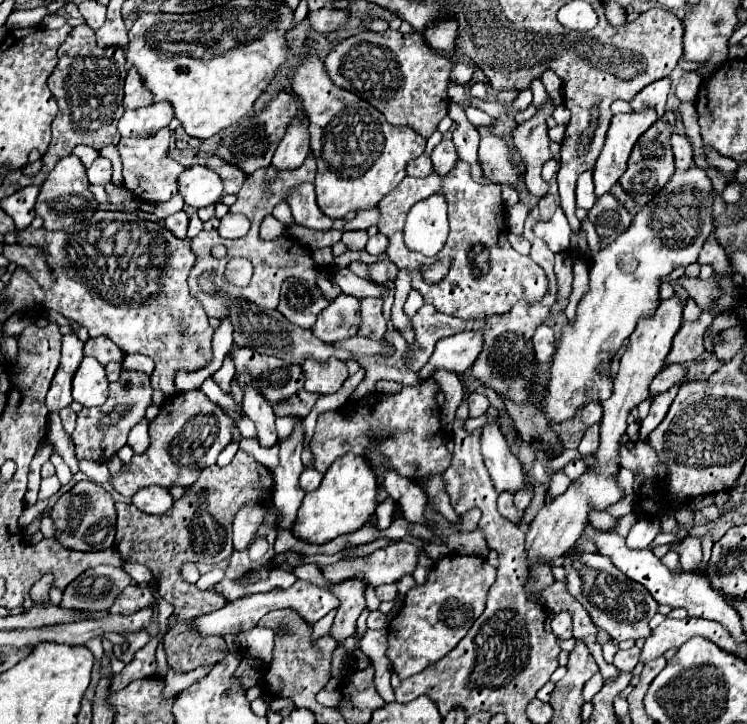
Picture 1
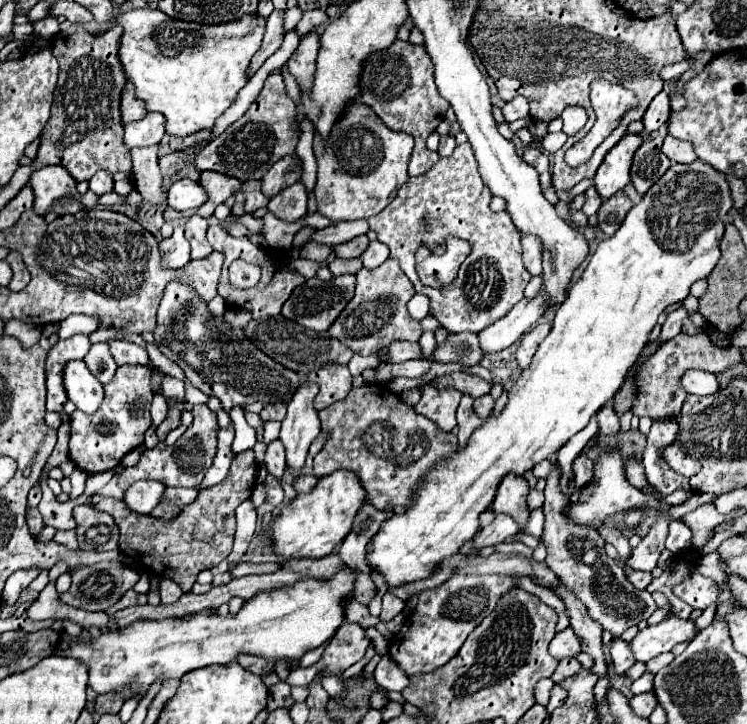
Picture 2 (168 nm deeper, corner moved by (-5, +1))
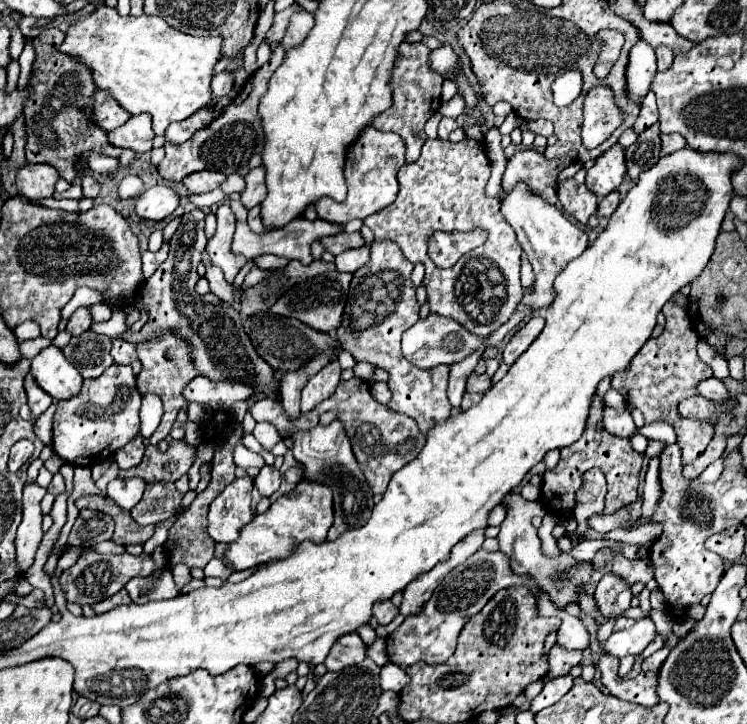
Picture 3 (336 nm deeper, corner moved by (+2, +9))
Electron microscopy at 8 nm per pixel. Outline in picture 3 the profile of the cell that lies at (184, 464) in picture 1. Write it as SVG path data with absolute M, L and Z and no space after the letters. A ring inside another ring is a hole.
M173 441L169 451L165 451L165 453L161 453L157 447L149 445L145 449L143 461L137 467L131 467L127 471L119 471L119 477L121 479L139 477L145 483L177 481L193 465L195 453L197 453L195 447L187 445L185 441Z

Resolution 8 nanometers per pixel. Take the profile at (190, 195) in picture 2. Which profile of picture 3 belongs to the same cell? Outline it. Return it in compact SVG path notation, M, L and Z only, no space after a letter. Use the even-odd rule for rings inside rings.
M155 185L135 199L135 213L147 221L167 219L179 205L179 195L167 185Z

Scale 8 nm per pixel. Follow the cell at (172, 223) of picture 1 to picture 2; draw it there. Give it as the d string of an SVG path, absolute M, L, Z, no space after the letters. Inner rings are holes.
M176 225L174 235L160 241L160 249L164 253L164 267L178 269L186 265L190 261L190 243L184 237L184 225Z

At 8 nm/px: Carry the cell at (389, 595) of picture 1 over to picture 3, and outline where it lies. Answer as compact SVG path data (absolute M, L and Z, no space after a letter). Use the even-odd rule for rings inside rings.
M385 601L385 603L377 603L375 609L373 609L373 615L377 619L379 625L387 625L391 623L395 617L397 617L397 607L391 603L391 601Z

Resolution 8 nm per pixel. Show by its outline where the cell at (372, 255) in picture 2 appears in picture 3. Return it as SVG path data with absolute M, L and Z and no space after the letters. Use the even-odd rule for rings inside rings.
M369 245L345 251L335 257L335 269L339 273L355 273L359 267L363 267L369 261Z

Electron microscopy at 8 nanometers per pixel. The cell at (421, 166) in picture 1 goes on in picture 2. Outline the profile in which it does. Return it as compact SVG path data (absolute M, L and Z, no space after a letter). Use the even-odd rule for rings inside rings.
M396 39L390 47L374 51L362 65L358 97L362 103L372 107L372 111L386 123L386 127L414 135L416 145L408 167L410 175L418 177L436 165L440 155L420 155L420 151L424 151L421 154L438 154L427 149L424 141L444 121L450 103L444 97L440 97L434 85L434 63L430 61L430 55L426 53L424 45L412 45L410 41Z

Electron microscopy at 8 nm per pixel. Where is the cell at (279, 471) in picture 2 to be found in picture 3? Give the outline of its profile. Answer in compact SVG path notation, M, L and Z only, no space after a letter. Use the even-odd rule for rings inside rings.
M265 465L259 475L255 477L255 487L259 489L261 497L271 497L281 485L281 473L275 467Z

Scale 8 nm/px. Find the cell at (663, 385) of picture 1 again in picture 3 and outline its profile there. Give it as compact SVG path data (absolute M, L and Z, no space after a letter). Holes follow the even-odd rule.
M715 377L701 381L701 383L699 383L699 393L701 393L703 397L711 399L711 401L725 401L725 399L731 397L729 391L725 389L723 381L719 381L719 379L715 379Z

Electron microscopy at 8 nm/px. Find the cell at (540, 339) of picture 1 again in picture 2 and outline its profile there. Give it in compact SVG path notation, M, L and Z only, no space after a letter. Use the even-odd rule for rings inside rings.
M540 323L540 325L536 325L534 329L530 329L530 331L522 337L520 347L518 347L518 351L516 351L516 359L518 359L520 367L528 367L528 365L532 363L532 357L534 357L534 353L538 351L538 345L548 337L550 329L552 329L552 327L550 327L548 323Z

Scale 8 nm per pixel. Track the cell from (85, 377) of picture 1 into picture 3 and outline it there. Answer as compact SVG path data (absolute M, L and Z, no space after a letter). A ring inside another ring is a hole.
M51 345L31 359L31 375L35 383L53 399L71 399L81 391L83 377L63 357L61 349Z

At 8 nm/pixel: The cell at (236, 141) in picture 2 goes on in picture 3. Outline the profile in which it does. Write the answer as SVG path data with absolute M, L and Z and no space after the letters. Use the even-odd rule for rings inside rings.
M279 43L273 49L271 59L261 69L257 69L253 73L253 77L243 85L239 97L213 123L209 123L207 127L197 131L189 141L181 143L181 145L175 145L175 143L167 141L165 143L165 153L167 155L157 167L159 175L167 181L181 181L183 177L187 177L195 171L207 169L207 171L219 171L219 173L225 173L225 175L237 173L237 175L245 177L251 169L259 167L265 135L263 135L263 129L261 129L261 119L259 119L259 113L257 113L257 105L259 105L259 99L265 95L267 83L269 83L273 71L281 65L283 57L285 57L285 49Z

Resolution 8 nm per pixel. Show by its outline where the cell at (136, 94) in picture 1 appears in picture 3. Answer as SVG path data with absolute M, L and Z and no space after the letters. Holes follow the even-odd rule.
M97 91L93 97L89 117L101 129L113 131L115 127L121 127L131 115L127 115L127 111L121 105L117 105L117 101L113 101L113 97L107 91Z

